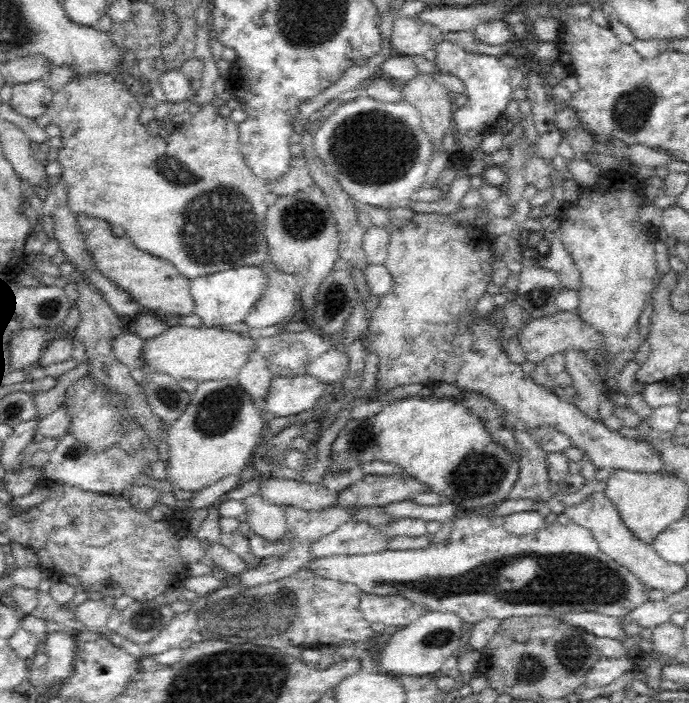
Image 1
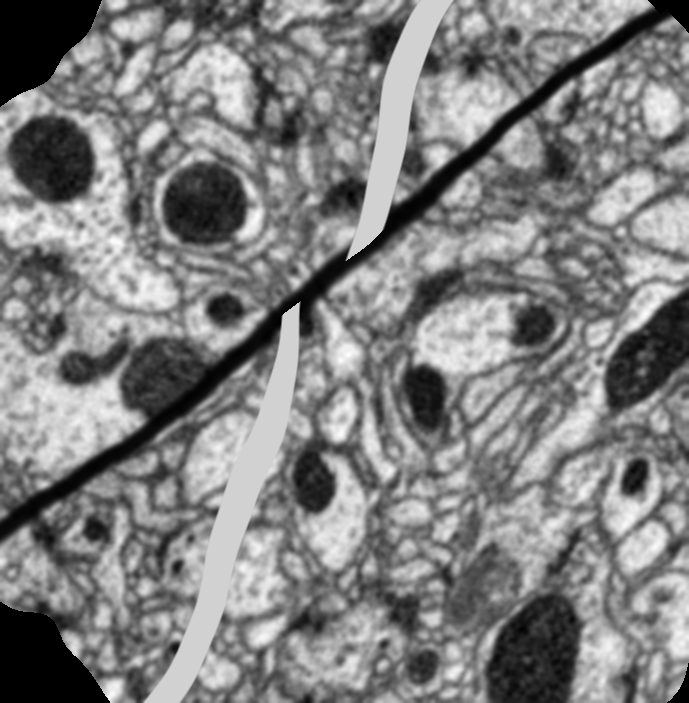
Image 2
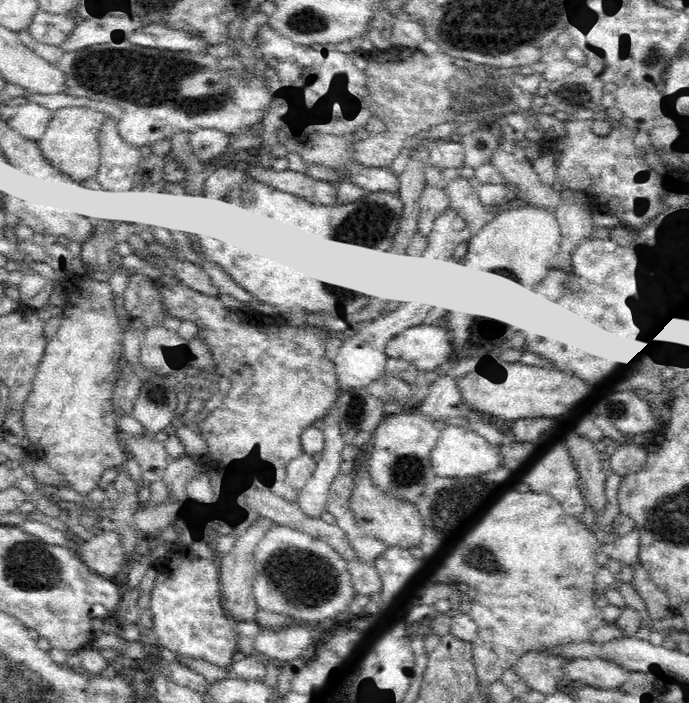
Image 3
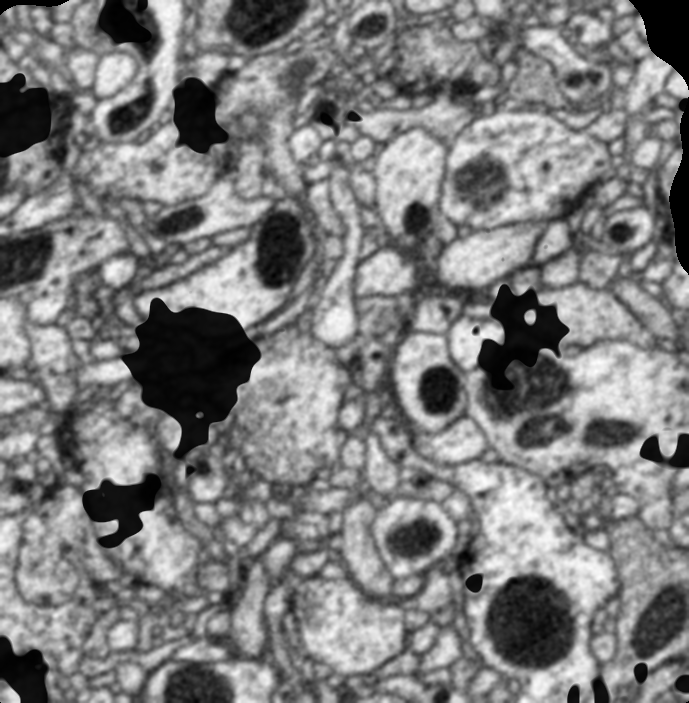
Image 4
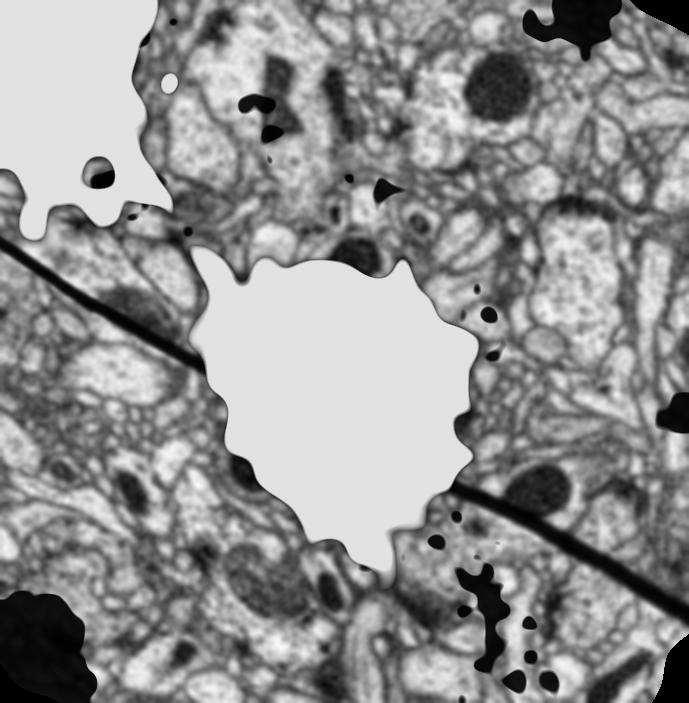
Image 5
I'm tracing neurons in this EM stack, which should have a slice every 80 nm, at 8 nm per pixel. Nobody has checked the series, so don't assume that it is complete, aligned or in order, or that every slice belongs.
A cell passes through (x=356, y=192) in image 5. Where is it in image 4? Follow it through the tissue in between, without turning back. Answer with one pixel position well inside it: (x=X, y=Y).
(x=461, y=440)

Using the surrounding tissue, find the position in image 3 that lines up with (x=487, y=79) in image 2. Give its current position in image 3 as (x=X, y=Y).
(x=33, y=439)

